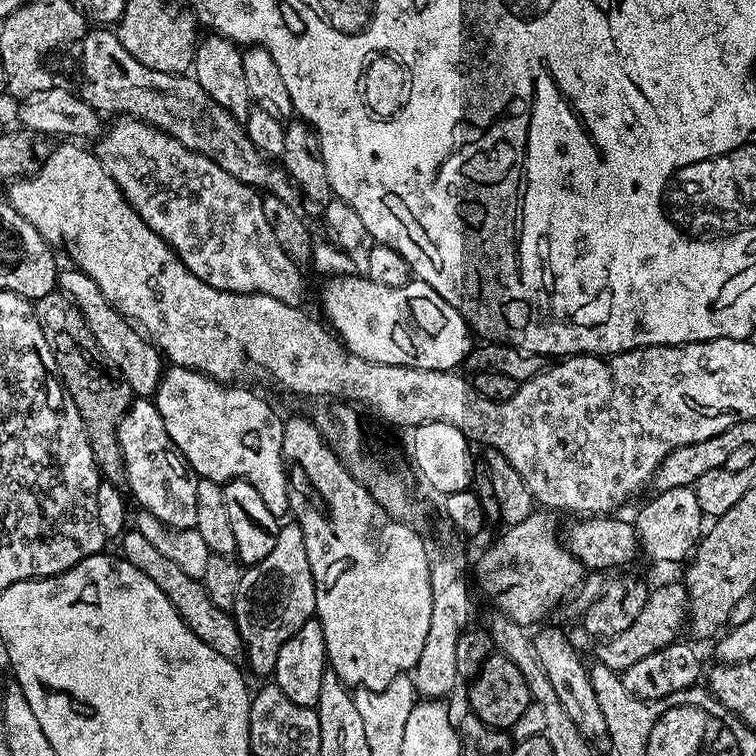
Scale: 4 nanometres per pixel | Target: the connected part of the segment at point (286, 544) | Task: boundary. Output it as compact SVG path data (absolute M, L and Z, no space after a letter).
M294 522L283 525L278 534L278 542L274 542L274 550L262 558L262 562L245 567L242 571L242 582L238 582L238 598L234 598L231 613L236 617L236 625L244 643L244 656L256 676L271 677L276 670L278 650L307 620L316 614L316 591L314 590L314 574L310 572L310 558L306 558L306 538L302 538L302 530Z

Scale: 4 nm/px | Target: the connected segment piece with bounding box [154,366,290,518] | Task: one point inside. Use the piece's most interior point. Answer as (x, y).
(225, 433)

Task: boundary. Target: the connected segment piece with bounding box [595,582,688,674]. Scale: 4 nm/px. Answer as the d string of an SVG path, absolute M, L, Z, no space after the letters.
M683 583L660 584L653 587L646 598L646 606L642 606L638 618L634 618L634 626L622 630L622 634L614 634L614 638L599 641L595 646L599 663L604 664L611 672L623 674L628 667L642 662L647 655L660 653L669 645L677 643L680 631L685 631L688 619L688 592Z

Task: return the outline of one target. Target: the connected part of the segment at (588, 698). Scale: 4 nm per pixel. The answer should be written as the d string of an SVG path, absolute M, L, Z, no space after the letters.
M544 628L540 633L535 633L534 643L538 662L542 662L542 670L546 670L546 678L550 678L550 686L554 686L558 702L562 702L566 714L570 714L570 722L574 722L574 726L578 726L580 733L597 749L607 749L610 741L606 718L602 714L602 706L598 706L598 694L594 694L589 665L584 665L579 650L568 641L567 634L560 628Z

